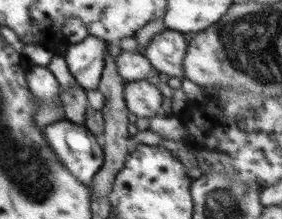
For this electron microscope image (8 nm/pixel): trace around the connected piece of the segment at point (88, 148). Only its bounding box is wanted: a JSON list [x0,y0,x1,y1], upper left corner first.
[42,118,105,186]

